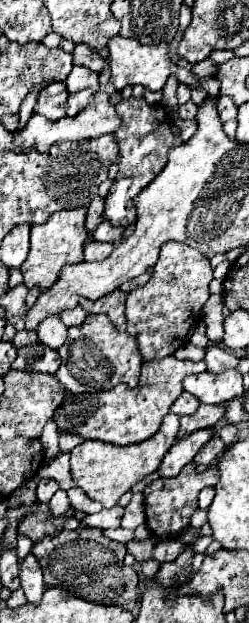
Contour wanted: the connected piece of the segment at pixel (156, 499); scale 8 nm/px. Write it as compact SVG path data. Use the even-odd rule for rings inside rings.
M192 464L184 466L180 476L174 478L158 478L152 484L144 488L144 508L146 508L146 524L152 530L152 534L160 540L174 538L182 530L188 528L188 518L190 514L198 508L196 506L196 494L204 486L214 486L218 482L218 468L208 466L204 472L196 472Z

